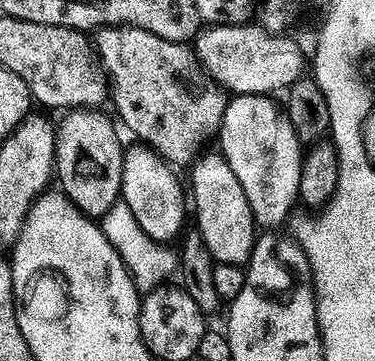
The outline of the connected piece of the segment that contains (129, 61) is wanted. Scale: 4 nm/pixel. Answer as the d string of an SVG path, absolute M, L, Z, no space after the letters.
M103 27L96 33L96 52L112 84L112 105L114 101L118 108L117 120L122 120L141 144L150 146L171 166L193 166L203 152L201 149L217 138L228 102L227 90L206 72L193 48L160 39L160 35L152 35L143 29Z

